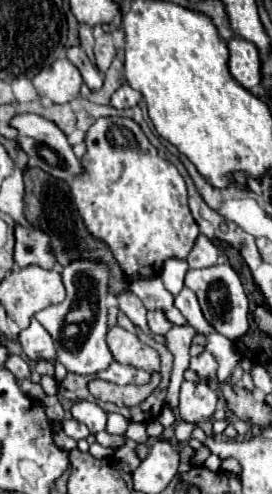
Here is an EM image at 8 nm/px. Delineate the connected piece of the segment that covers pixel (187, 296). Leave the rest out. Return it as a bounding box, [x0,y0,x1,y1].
[174,287,214,333]

